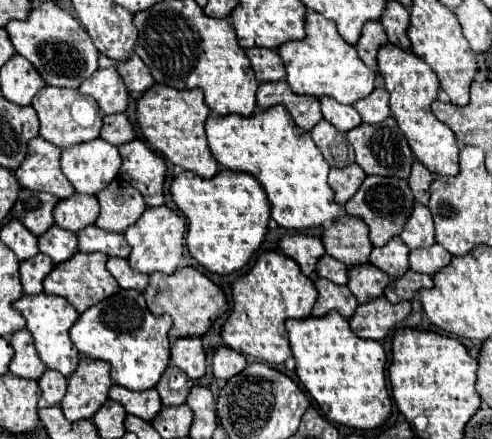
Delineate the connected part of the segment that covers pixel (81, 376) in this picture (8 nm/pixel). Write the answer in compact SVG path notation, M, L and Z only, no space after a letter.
M80 359L78 369L68 377L68 391L60 403L68 421L92 419L100 405L108 399L112 379L108 365L96 359Z

